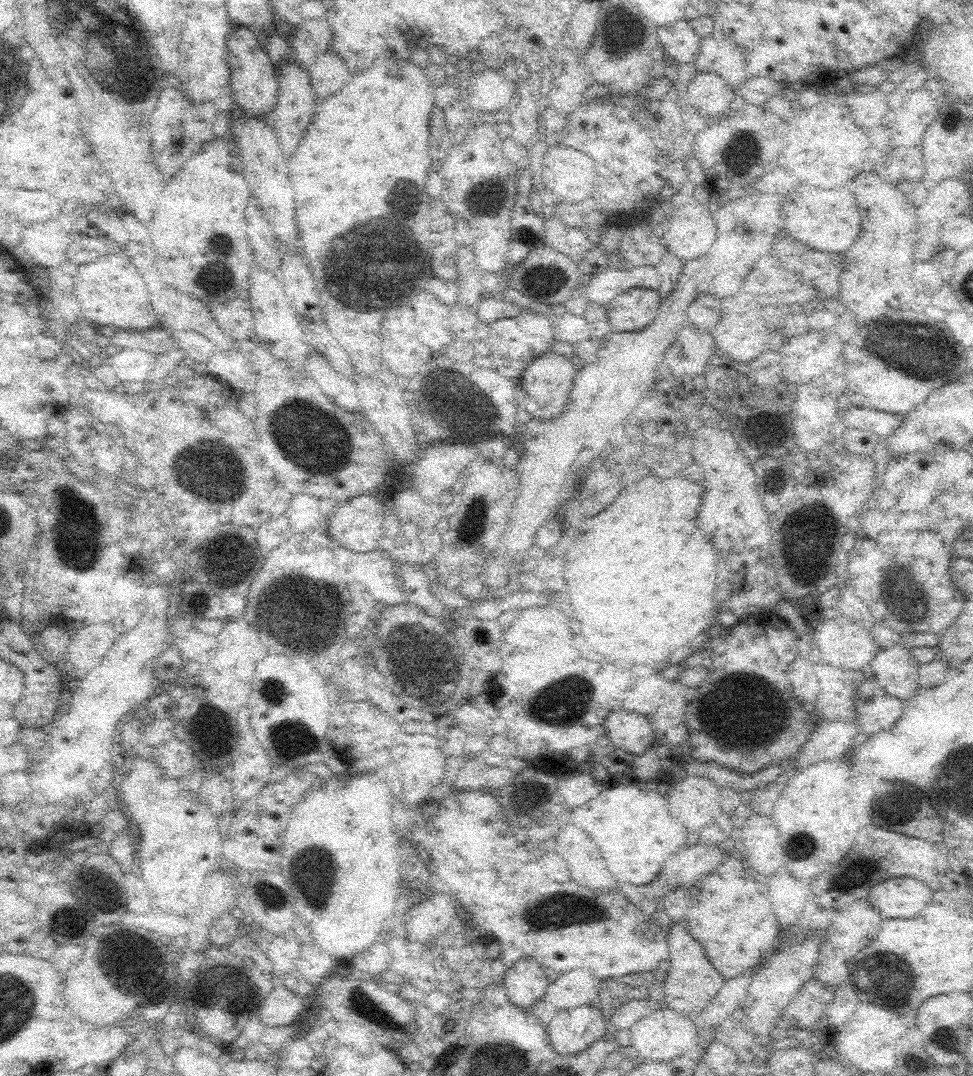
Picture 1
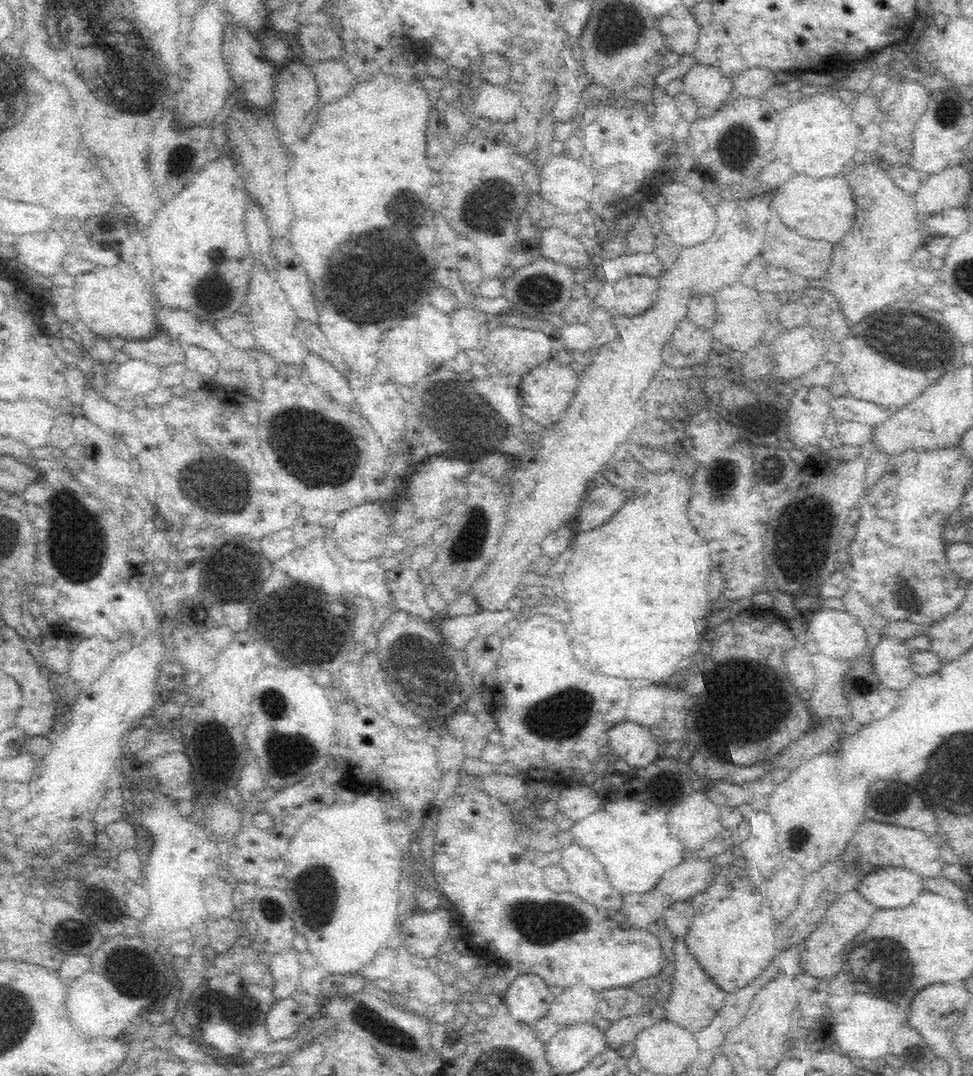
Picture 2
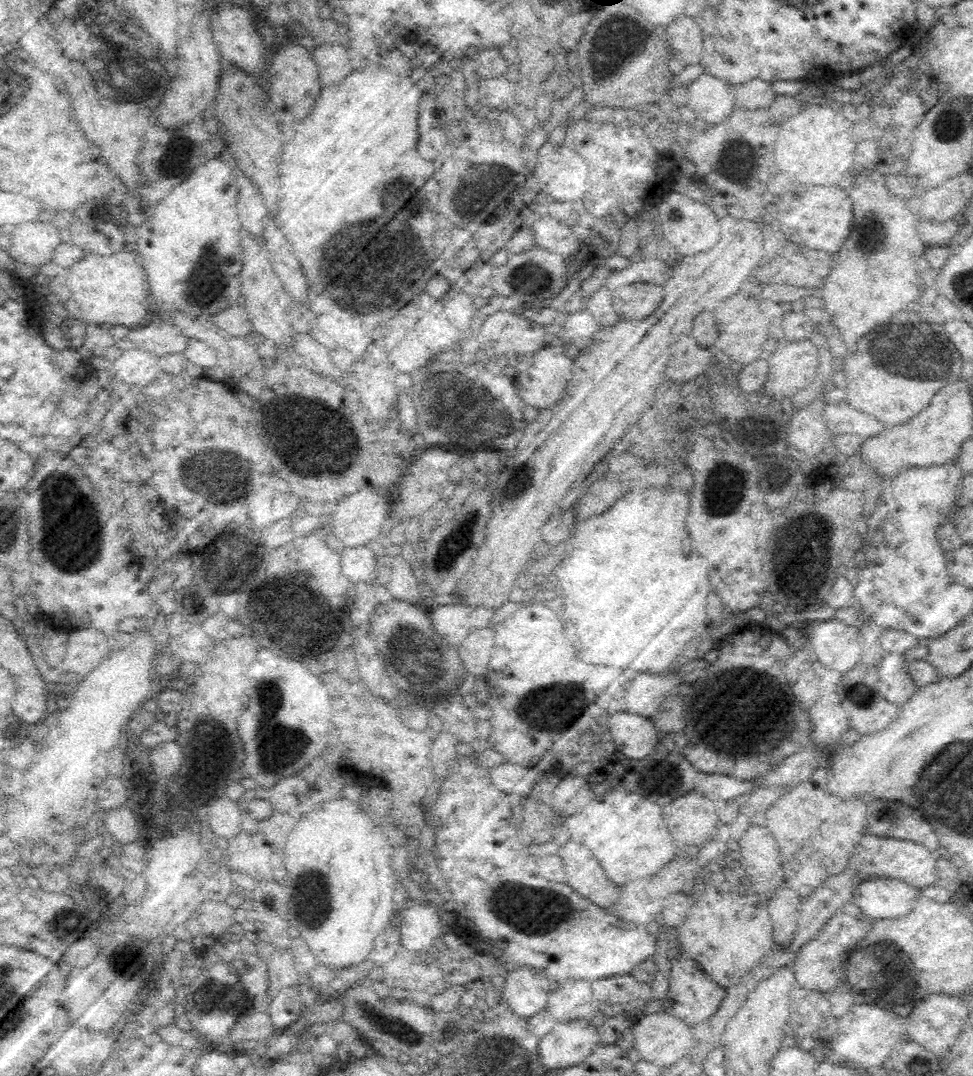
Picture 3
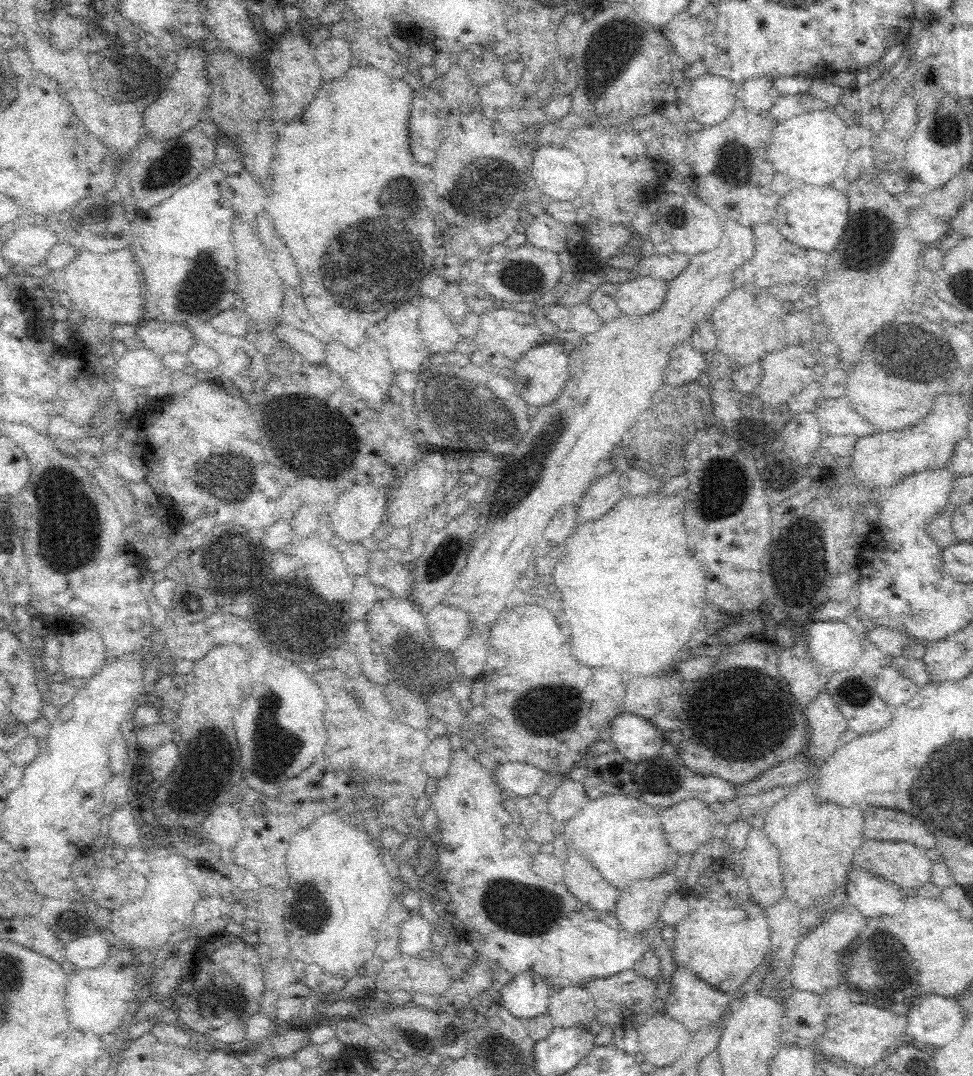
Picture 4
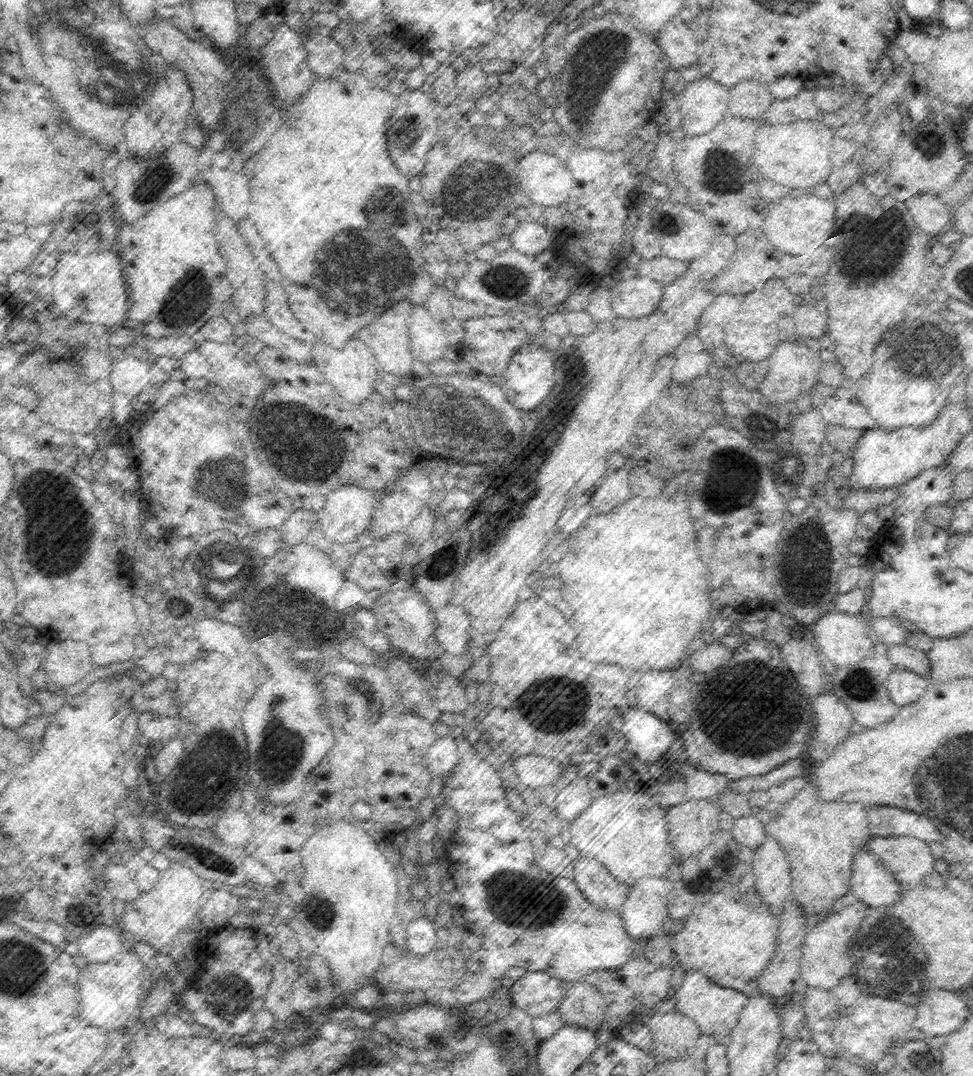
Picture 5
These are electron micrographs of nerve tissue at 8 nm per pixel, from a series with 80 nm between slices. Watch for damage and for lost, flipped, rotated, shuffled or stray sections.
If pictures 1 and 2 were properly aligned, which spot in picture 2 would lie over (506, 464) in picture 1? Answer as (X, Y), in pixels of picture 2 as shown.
(508, 475)

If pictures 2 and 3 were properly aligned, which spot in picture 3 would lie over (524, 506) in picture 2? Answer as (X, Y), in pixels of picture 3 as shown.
(522, 495)

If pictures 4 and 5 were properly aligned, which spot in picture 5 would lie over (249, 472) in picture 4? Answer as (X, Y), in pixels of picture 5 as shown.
(239, 479)

